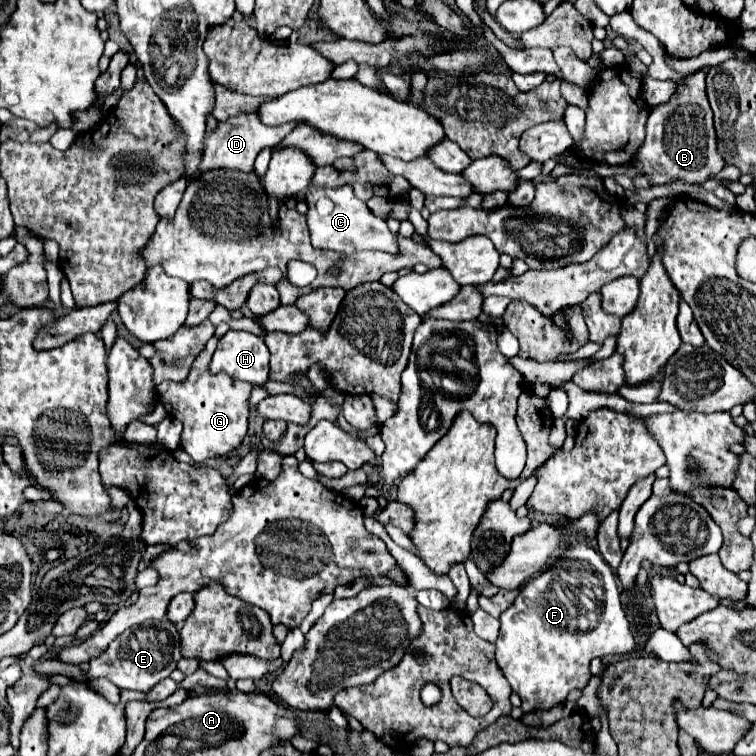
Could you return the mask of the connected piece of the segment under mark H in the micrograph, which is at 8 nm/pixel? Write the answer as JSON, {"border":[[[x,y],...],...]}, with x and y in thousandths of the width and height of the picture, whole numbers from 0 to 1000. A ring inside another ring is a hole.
{"border":[[[299,439],[278,476],[278,492],[299,492],[310,503],[347,511],[354,503],[357,463],[344,444],[331,439]]]}

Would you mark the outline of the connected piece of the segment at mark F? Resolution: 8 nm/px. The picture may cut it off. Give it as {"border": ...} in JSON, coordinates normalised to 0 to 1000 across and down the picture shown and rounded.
{"border":[[[757,717],[743,738],[728,749],[720,759],[709,762],[690,775],[680,799],[661,815],[661,841],[656,847],[656,876],[675,902],[677,913],[683,910],[690,931],[690,942],[728,939],[743,929],[754,913],[775,907],[780,899],[780,873],[786,865],[825,865],[841,860],[841,849],[828,820],[828,810],[820,796],[820,780],[810,751],[796,741],[796,735],[778,722],[775,717]]]}

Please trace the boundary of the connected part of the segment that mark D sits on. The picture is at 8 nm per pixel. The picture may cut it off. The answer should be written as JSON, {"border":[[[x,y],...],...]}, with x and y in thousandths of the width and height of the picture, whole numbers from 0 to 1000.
{"border":[[[336,148],[331,151],[317,151],[310,153],[310,159],[299,159],[288,164],[288,175],[283,175],[283,180],[278,180],[272,185],[272,198],[267,206],[267,214],[259,225],[259,233],[278,228],[278,225],[315,225],[315,228],[333,228],[336,212],[344,204],[344,198],[349,196],[360,196],[362,190],[368,190],[368,185],[373,185],[392,164],[373,164],[373,167],[362,167],[362,169],[352,169],[341,153],[336,153]]]}

